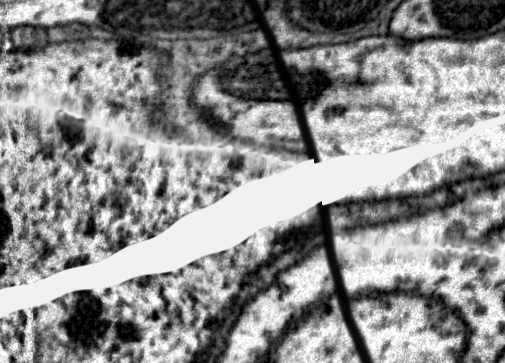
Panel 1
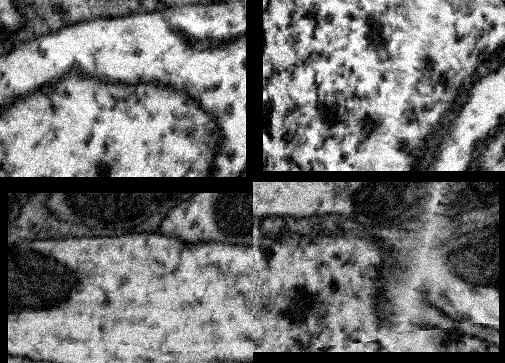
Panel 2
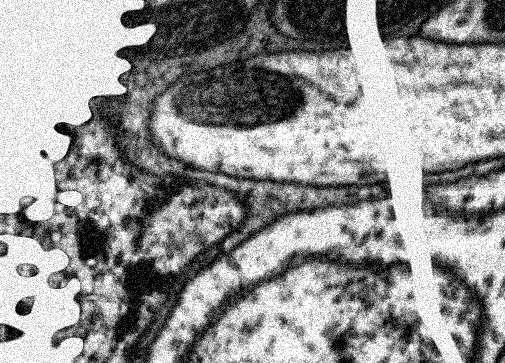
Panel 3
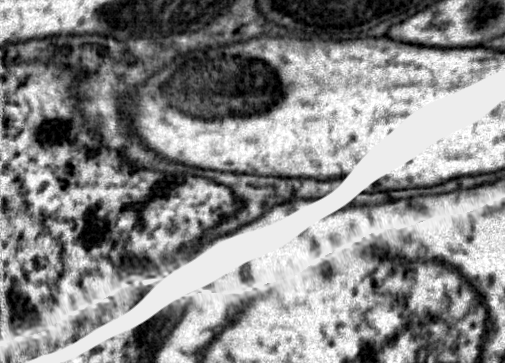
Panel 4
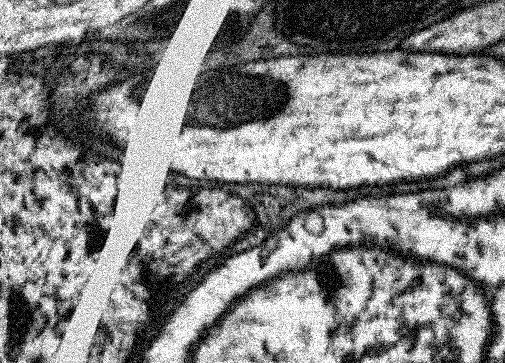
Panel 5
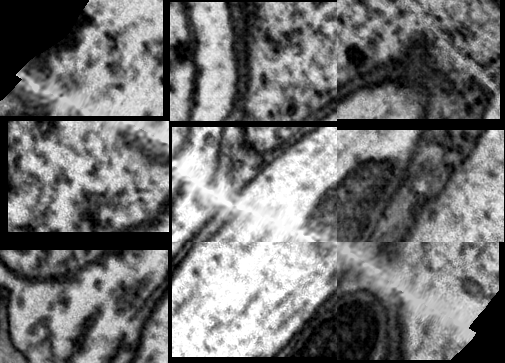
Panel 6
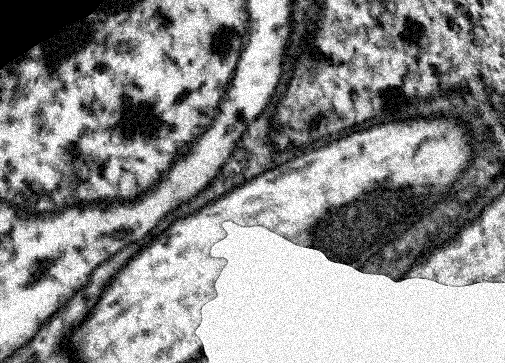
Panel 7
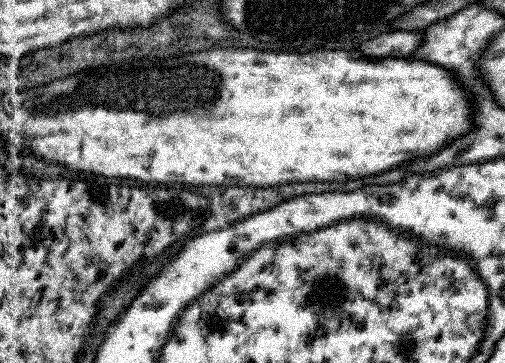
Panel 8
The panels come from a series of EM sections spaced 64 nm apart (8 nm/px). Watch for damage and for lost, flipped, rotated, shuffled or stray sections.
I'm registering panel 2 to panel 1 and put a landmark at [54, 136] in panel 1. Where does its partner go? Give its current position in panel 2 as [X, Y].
[281, 319]

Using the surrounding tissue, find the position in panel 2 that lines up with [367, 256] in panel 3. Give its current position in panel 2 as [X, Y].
[130, 69]

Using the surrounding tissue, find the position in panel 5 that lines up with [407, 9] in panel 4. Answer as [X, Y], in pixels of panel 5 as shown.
[426, 16]

